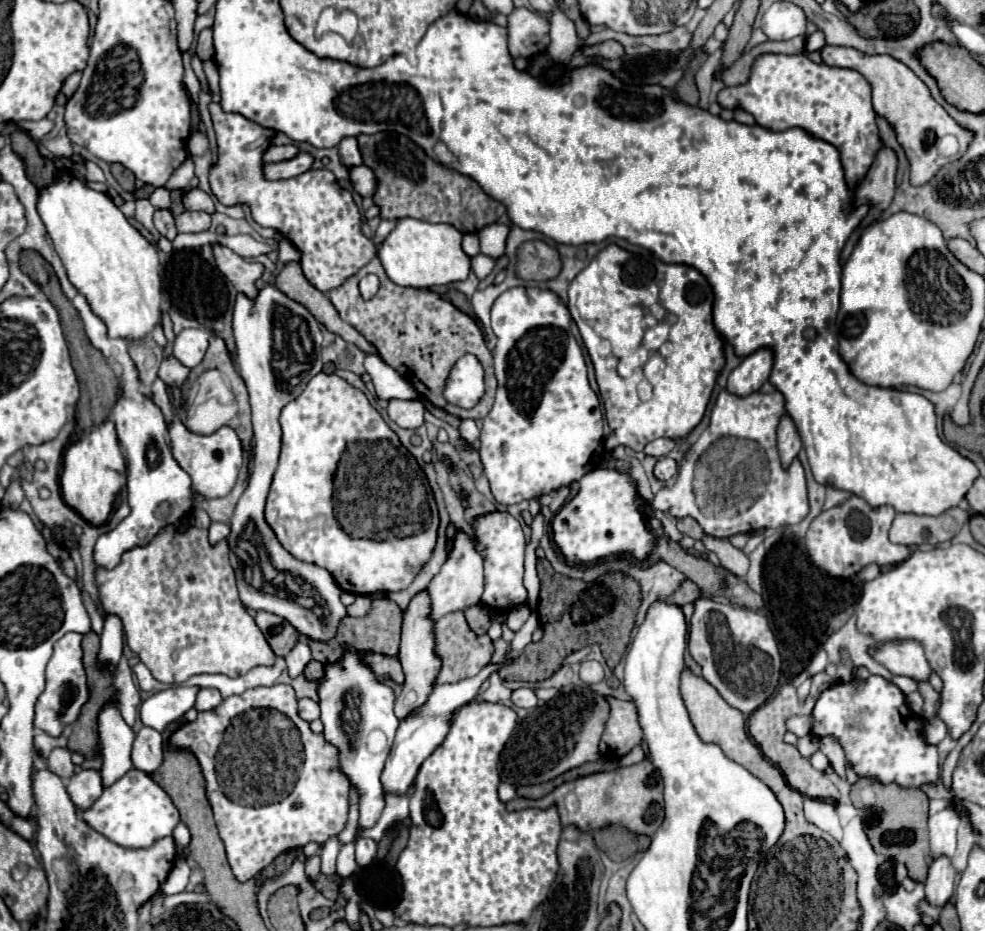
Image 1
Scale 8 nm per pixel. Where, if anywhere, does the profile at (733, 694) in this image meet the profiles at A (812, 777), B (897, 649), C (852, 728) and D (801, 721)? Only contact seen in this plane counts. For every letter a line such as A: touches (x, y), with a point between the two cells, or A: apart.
A: touches (766, 701)
B: apart
C: apart
D: apart

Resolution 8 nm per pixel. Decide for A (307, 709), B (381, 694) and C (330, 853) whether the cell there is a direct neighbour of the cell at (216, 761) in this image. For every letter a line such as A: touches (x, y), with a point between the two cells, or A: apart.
A: touches (299, 714)
B: touches (338, 758)
C: touches (329, 838)

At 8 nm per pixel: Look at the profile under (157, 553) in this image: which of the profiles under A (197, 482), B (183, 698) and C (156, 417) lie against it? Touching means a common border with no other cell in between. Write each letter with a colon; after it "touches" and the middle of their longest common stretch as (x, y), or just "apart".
A: apart
B: touches (178, 684)
C: touches (135, 546)

